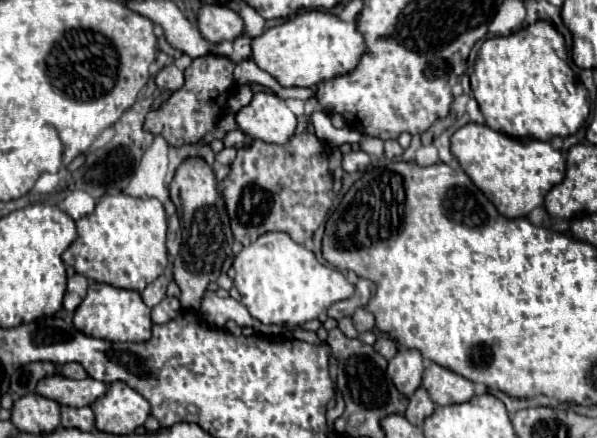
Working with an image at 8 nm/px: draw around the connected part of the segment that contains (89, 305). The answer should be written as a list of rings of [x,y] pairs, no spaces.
[[[90,282],[88,296],[74,312],[74,326],[76,330],[92,338],[102,338],[110,342],[146,342],[150,340],[152,320],[150,320],[150,308],[142,302],[136,290],[124,290],[124,288],[114,288],[110,284]]]

